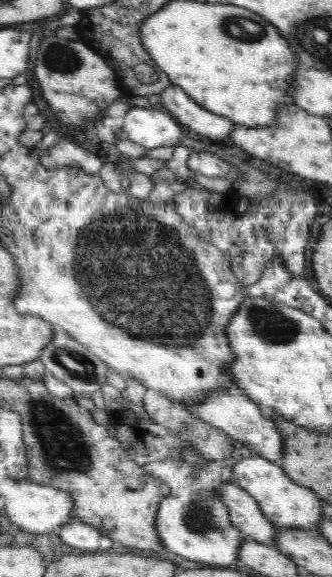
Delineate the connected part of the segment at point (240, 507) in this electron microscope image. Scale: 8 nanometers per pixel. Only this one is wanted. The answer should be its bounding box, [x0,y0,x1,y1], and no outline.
[215,483,278,545]

